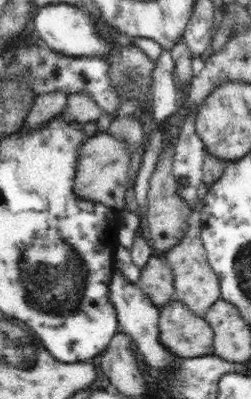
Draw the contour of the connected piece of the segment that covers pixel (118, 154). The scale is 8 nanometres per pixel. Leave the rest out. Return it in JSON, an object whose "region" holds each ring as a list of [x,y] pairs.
{"region":[[[107,132],[91,136],[81,145],[76,160],[76,176],[73,190],[77,197],[89,202],[102,203],[118,211],[125,205],[126,184],[131,163],[131,148],[127,142],[119,140]]]}

